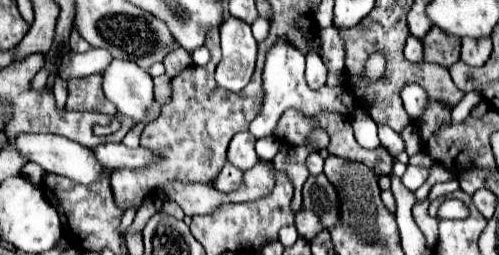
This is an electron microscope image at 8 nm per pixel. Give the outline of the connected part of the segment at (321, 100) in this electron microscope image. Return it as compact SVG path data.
M277 42L269 50L262 75L265 102L262 104L261 114L251 122L251 128L249 128L249 132L255 138L273 136L277 120L279 120L281 112L285 112L287 108L295 108L307 118L315 118L321 112L335 112L335 114L343 114L345 116L345 114L351 114L357 108L357 100L353 100L353 94L349 94L349 90L343 88L343 86L331 88L325 85L318 90L311 90L307 86L307 82L305 82L303 70L305 70L305 56L297 48L293 48L291 44Z

